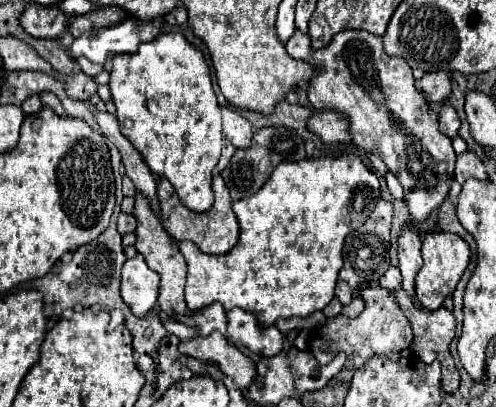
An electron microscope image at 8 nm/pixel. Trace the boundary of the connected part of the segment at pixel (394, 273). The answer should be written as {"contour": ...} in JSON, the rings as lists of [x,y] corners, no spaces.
{"contour":[[[389,266],[387,272],[379,278],[379,284],[381,284],[381,288],[385,288],[385,290],[389,290],[389,292],[397,290],[397,288],[401,286],[401,272],[399,272],[399,268]]]}

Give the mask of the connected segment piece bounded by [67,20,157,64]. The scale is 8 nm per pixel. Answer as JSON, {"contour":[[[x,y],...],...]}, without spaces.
{"contour":[[[125,20],[111,28],[99,28],[93,32],[85,32],[73,40],[67,48],[69,58],[77,60],[79,56],[89,58],[95,64],[103,64],[105,58],[113,54],[133,52],[141,42],[153,40],[157,28],[151,22]]]}

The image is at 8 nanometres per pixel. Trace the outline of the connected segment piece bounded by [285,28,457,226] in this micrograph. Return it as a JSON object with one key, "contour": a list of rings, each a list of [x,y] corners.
{"contour":[[[297,28],[295,34],[285,42],[285,48],[291,58],[299,58],[313,66],[321,66],[321,72],[309,82],[309,90],[307,90],[307,96],[313,108],[315,110],[333,108],[335,112],[341,112],[341,116],[349,120],[351,142],[363,148],[365,152],[377,154],[387,164],[391,174],[395,174],[401,186],[407,190],[405,202],[411,214],[411,224],[417,226],[425,222],[433,212],[437,212],[449,194],[457,154],[451,146],[451,140],[439,130],[437,114],[429,108],[425,96],[417,92],[415,78],[409,64],[401,58],[385,56],[381,38],[365,30],[343,30],[333,36],[333,40],[329,42],[329,48],[315,50],[311,48],[309,34],[303,34]]]}

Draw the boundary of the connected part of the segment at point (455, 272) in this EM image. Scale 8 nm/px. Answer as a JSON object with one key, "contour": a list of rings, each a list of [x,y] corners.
{"contour":[[[435,232],[423,238],[421,256],[423,256],[423,268],[419,270],[417,280],[415,280],[415,294],[417,294],[417,300],[427,310],[437,310],[441,308],[443,300],[453,294],[457,282],[467,270],[469,260],[471,260],[471,250],[469,250],[469,244],[461,236],[447,234],[447,232]]]}

